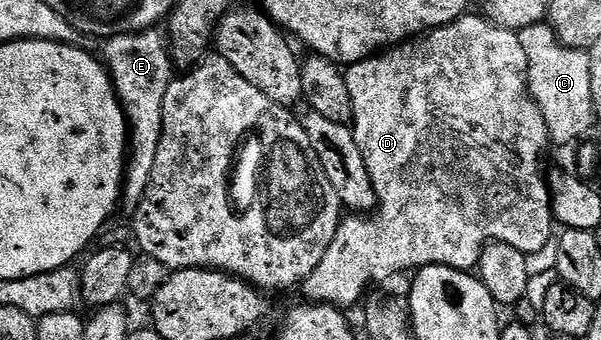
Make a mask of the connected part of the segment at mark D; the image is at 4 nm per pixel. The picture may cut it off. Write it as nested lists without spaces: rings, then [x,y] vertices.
[[[464,16],[455,22],[450,22],[444,26],[438,26],[436,30],[429,30],[426,34],[418,35],[414,38],[407,39],[406,42],[399,43],[398,46],[393,46],[384,49],[382,52],[366,58],[363,62],[356,62],[355,65],[346,67],[345,77],[347,80],[347,87],[349,88],[349,96],[351,97],[351,117],[353,119],[353,131],[358,148],[361,150],[361,156],[364,157],[365,167],[368,168],[369,180],[372,181],[373,188],[376,190],[378,198],[377,213],[372,217],[372,222],[351,222],[348,224],[340,225],[337,236],[333,240],[333,244],[329,244],[329,252],[325,252],[325,256],[321,260],[321,264],[317,264],[317,268],[313,268],[313,272],[307,278],[305,289],[312,303],[322,304],[324,306],[338,306],[340,308],[348,308],[347,306],[360,305],[361,295],[363,289],[366,288],[367,282],[371,282],[376,278],[377,281],[383,282],[390,276],[392,266],[395,270],[411,270],[422,268],[425,266],[448,266],[454,270],[466,270],[468,272],[474,271],[478,267],[479,259],[483,254],[484,247],[490,243],[503,243],[505,245],[512,245],[517,248],[521,253],[534,256],[539,254],[547,245],[552,245],[553,234],[551,238],[551,224],[553,225],[552,217],[552,191],[549,189],[548,179],[543,179],[543,174],[539,171],[539,161],[543,158],[543,153],[546,152],[547,146],[549,147],[549,139],[547,137],[547,125],[541,116],[541,112],[537,108],[537,104],[531,98],[531,89],[527,86],[527,57],[525,56],[525,48],[521,48],[519,43],[519,36],[516,31],[503,30],[501,27],[495,25],[493,22],[488,22],[486,17],[478,16],[479,18],[471,18],[472,16]]]

